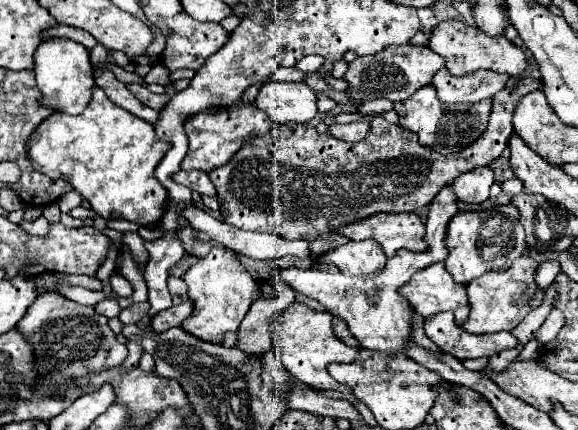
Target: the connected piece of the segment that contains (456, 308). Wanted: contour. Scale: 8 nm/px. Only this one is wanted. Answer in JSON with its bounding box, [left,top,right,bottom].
[399,262,469,326]

